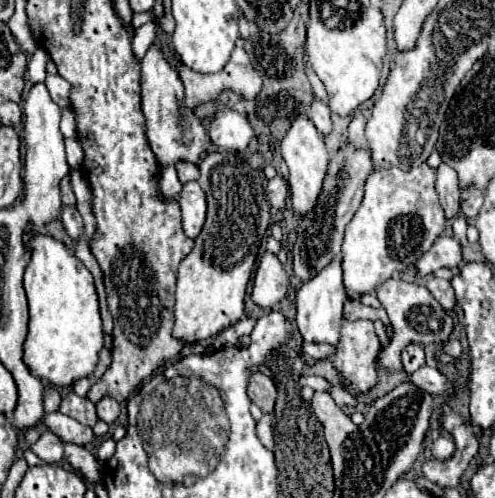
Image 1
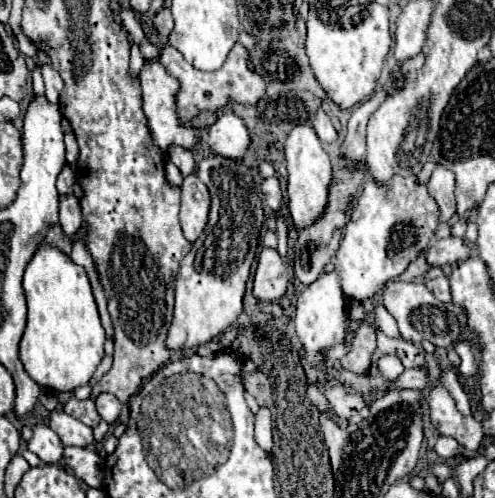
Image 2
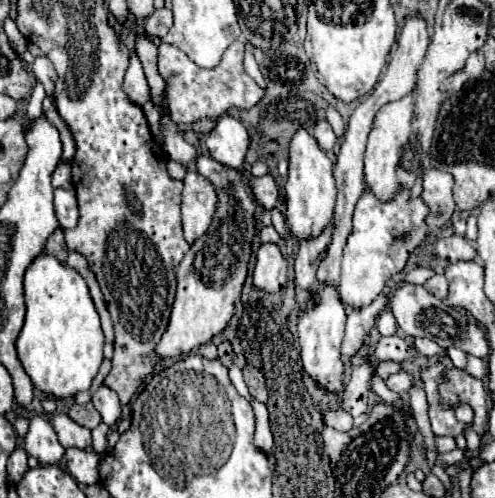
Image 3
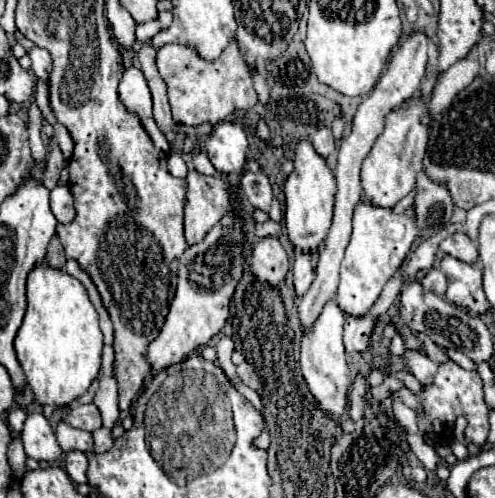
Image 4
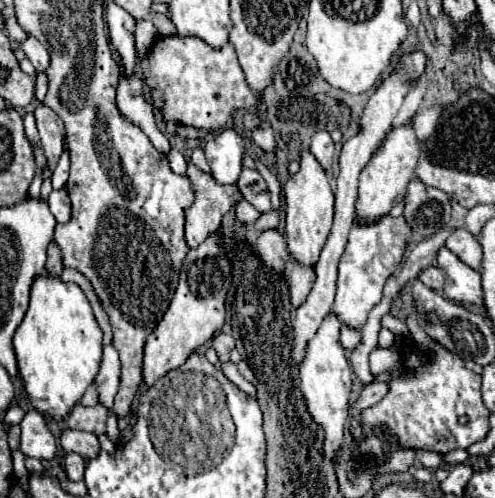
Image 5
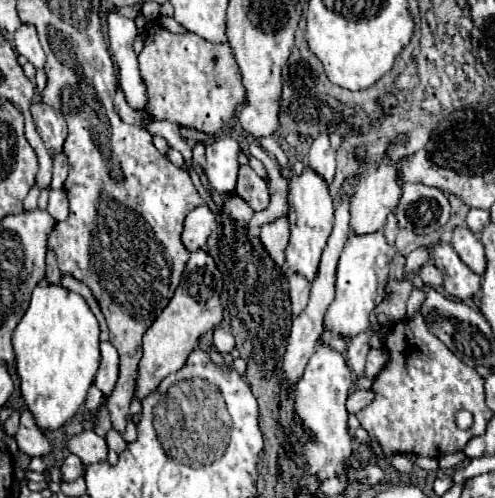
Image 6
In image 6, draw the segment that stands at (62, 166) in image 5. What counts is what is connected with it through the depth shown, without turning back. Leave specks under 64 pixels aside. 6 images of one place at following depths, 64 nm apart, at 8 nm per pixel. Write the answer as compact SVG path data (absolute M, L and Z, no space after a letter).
M58 154L54 158L54 174L52 174L52 188L62 188L64 180L68 176L68 160L64 154Z

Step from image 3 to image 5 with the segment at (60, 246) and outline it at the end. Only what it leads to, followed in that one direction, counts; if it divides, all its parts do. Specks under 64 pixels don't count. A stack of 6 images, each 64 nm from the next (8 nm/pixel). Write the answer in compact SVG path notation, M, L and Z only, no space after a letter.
M52 242L52 244L48 246L46 270L48 270L52 276L60 276L62 270L64 270L64 264L62 264L62 252L60 252L60 248L58 248L56 242Z

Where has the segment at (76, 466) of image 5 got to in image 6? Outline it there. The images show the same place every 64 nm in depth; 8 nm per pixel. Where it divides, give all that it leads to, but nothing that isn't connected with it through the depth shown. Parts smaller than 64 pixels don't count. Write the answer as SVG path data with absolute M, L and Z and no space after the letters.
M68 454L68 458L62 462L60 468L62 468L64 480L68 480L68 482L72 482L84 474L84 464L76 454Z

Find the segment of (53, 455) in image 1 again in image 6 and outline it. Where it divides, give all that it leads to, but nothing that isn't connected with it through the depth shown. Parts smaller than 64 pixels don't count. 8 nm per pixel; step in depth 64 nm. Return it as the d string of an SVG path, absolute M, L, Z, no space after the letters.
M24 410L20 414L20 428L16 434L16 444L20 448L20 452L28 454L28 456L48 456L52 452L52 444L46 438L44 430L36 424L36 418L30 410Z

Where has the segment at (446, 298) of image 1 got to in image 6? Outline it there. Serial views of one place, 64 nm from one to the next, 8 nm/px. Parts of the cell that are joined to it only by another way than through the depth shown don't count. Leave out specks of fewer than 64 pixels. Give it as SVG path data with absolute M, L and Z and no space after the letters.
M428 262L426 266L422 266L420 268L420 278L424 280L424 284L428 284L428 286L432 286L432 288L442 288L442 280L444 280L444 274L432 264L432 262Z

